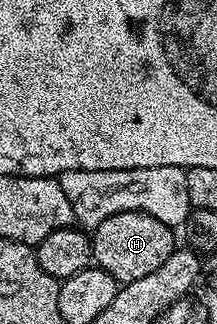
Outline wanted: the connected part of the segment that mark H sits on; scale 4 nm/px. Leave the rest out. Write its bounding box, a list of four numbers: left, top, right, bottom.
[91,213,178,283]

